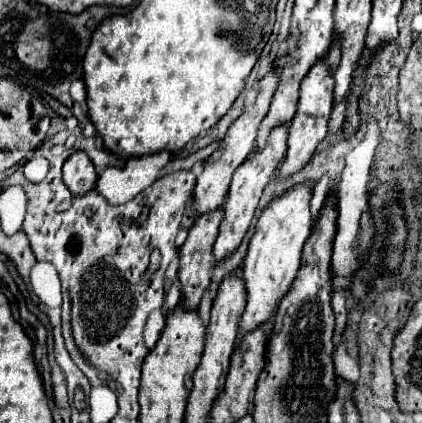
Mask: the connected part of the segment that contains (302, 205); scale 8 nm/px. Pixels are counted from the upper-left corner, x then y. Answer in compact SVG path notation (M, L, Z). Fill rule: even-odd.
M303 181L293 189L275 197L261 213L255 233L249 241L249 251L243 261L243 279L247 289L247 305L239 321L239 339L265 323L277 309L283 295L289 291L291 281L301 265L301 249L311 235L311 185Z

